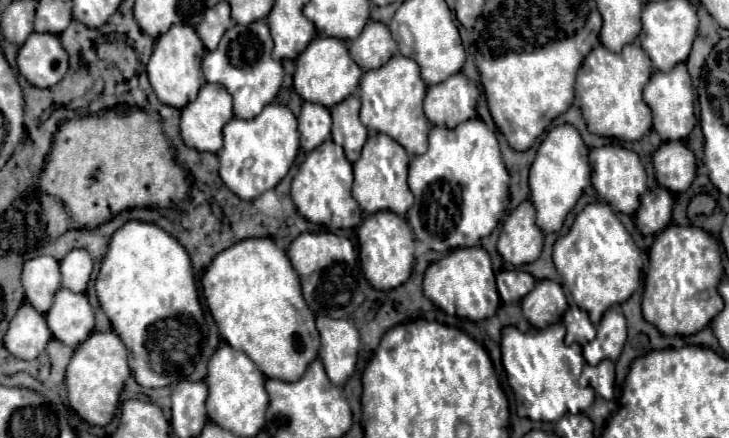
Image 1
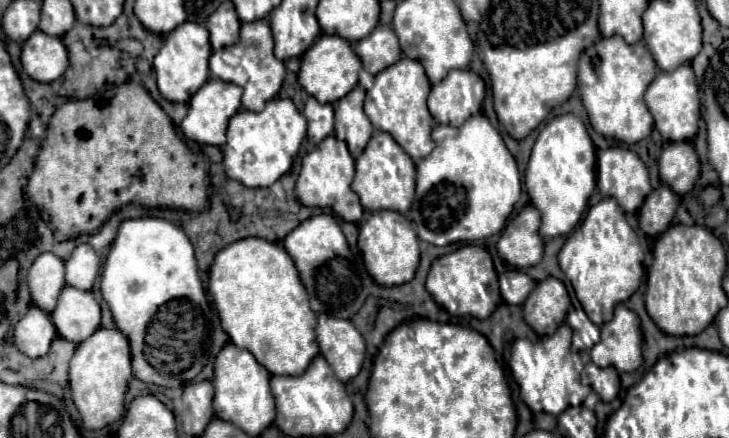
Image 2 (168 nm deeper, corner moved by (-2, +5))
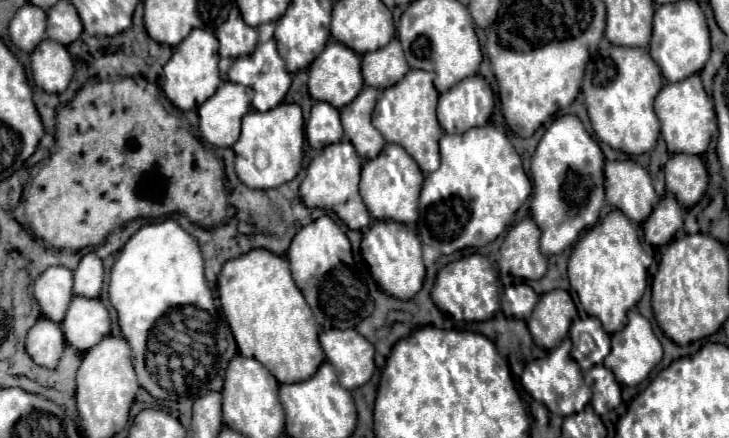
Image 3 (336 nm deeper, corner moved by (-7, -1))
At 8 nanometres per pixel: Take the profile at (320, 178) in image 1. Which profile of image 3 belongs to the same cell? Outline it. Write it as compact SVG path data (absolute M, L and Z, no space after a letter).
M340 140L336 144L330 144L328 148L322 148L312 158L306 170L306 178L300 184L300 196L308 208L334 210L350 230L364 230L370 224L370 214L358 194L358 182L360 182L360 158L356 156L356 150L348 140Z

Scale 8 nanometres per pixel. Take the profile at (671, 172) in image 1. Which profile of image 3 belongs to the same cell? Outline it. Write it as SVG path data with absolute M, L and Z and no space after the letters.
M672 154L664 166L666 190L690 208L700 200L708 186L708 172L704 160L694 154Z

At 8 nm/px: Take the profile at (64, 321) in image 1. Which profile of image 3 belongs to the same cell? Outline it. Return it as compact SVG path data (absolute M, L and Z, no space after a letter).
M84 296L72 298L66 318L60 326L68 344L80 352L86 352L110 334L108 310L102 306L100 300Z

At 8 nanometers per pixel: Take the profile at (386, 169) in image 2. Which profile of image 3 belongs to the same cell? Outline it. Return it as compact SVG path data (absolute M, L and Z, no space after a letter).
M386 144L376 156L376 160L368 160L362 168L360 178L360 196L376 220L400 220L404 224L414 224L418 220L418 196L422 188L424 174L418 164L400 148L398 144Z

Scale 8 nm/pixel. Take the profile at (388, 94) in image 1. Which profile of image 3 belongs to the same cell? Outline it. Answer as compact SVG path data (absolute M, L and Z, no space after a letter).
M408 70L400 82L396 82L392 88L382 90L372 114L372 124L384 136L384 140L400 144L418 162L424 174L434 172L440 166L438 140L442 136L442 128L436 120L438 92L432 80L434 80L432 72Z

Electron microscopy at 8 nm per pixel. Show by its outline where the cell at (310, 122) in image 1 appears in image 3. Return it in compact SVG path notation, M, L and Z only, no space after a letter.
M316 102L312 106L308 124L306 124L306 140L312 148L324 148L342 138L342 124L338 110L330 104Z

